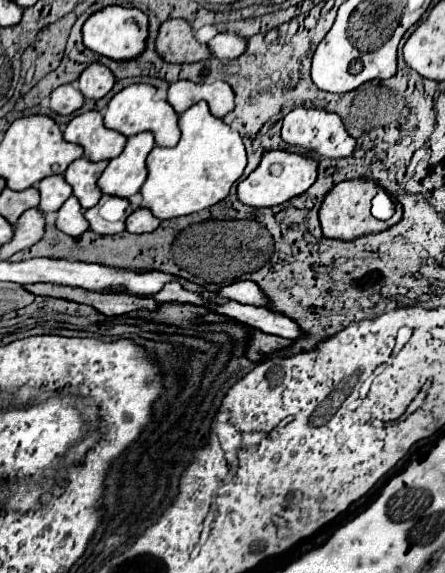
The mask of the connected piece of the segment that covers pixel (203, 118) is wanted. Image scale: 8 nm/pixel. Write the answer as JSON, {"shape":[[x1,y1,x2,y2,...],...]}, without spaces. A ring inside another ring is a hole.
{"shape":[[205,102,193,104,179,116,181,140,175,148,153,148,147,156,147,180,141,186,139,208,147,208,159,220,171,220,201,212,225,200,231,186,247,166,247,154,237,130,215,118]]}

